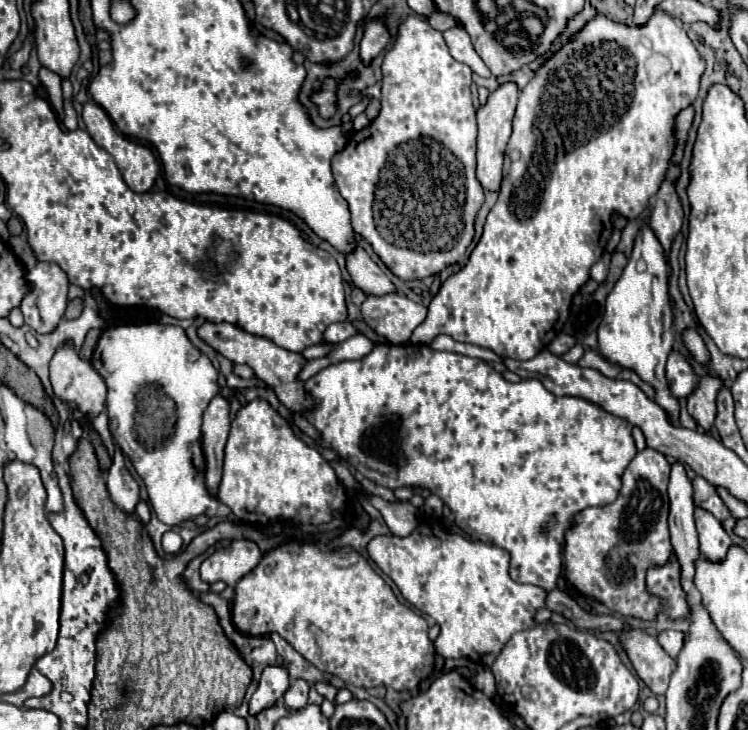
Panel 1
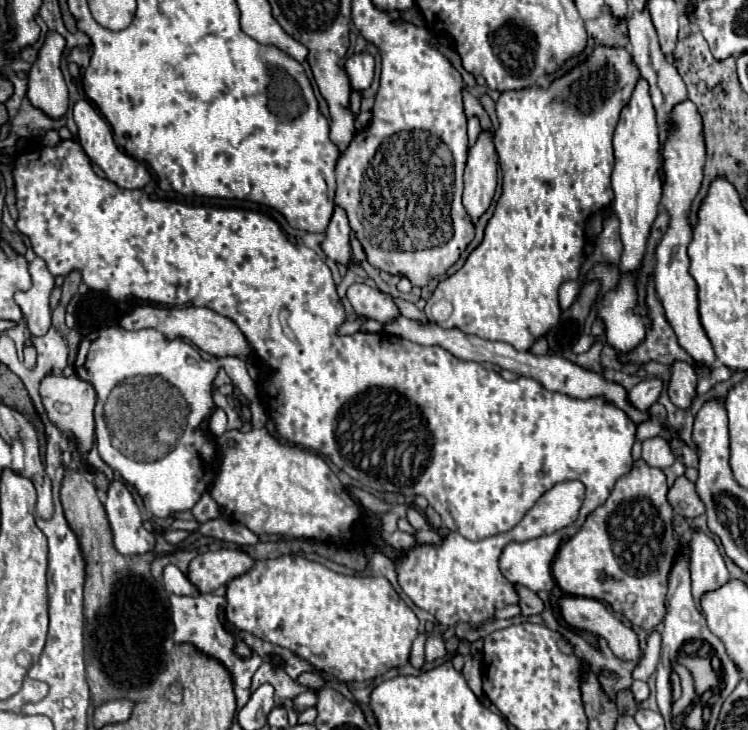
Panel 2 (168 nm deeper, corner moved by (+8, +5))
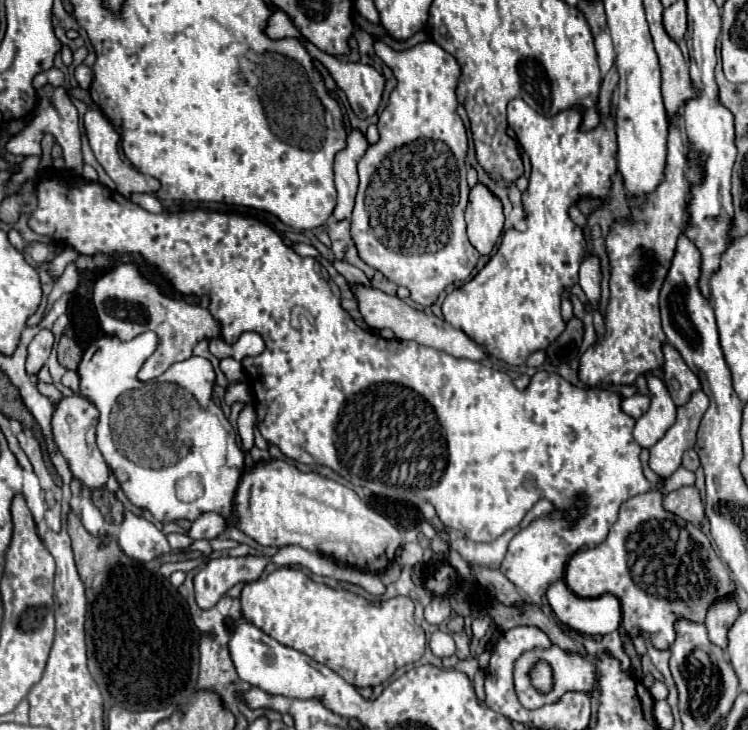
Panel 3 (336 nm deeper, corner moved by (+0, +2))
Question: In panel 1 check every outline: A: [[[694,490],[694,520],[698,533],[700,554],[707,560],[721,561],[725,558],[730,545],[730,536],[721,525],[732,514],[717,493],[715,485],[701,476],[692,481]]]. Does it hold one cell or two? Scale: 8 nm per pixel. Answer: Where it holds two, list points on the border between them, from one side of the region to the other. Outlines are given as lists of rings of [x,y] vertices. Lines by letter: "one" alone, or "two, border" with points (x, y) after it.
A: two, border (696, 506), (705, 508), (721, 521)

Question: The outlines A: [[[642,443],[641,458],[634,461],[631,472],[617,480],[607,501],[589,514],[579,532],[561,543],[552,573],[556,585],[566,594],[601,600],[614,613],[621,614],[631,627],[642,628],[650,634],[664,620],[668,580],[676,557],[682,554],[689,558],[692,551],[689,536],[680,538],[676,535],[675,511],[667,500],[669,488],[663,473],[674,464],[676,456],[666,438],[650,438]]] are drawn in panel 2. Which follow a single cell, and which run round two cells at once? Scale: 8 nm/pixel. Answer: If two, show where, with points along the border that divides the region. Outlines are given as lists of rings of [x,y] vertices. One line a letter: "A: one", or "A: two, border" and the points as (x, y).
A: two, border (640, 459), (652, 467), (659, 467), (663, 470)

